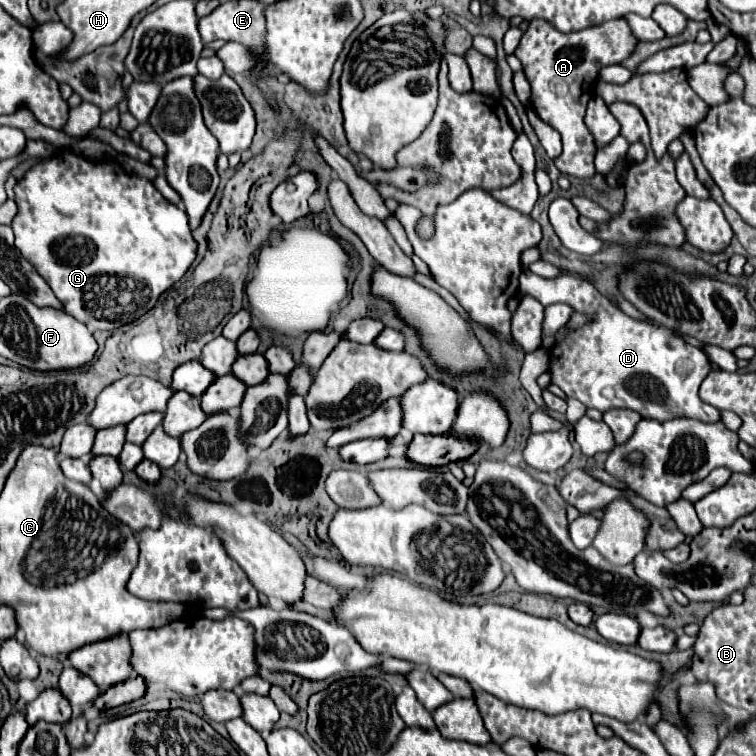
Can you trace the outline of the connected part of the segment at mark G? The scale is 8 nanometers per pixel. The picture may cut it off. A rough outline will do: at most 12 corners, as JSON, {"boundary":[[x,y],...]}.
{"boundary":[[63,149],[15,187],[15,247],[119,329],[191,267],[185,211]]}

